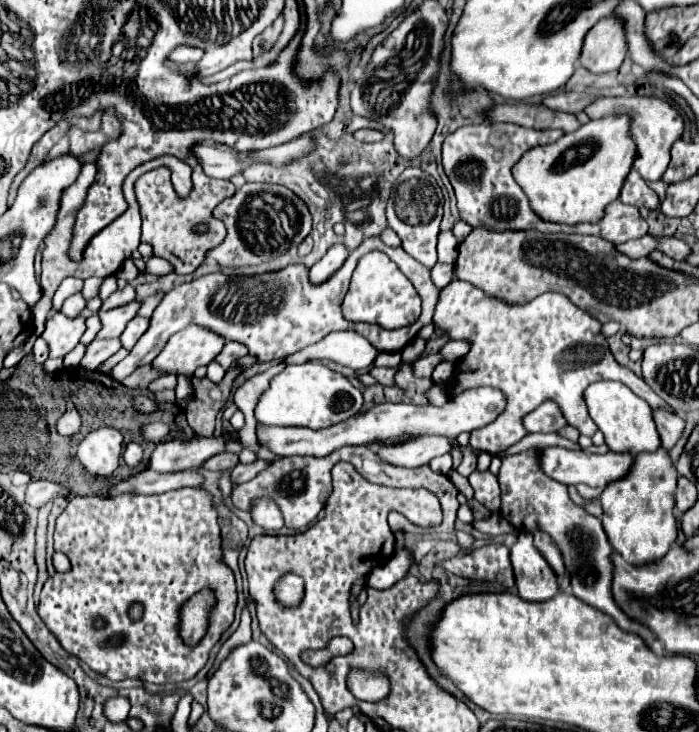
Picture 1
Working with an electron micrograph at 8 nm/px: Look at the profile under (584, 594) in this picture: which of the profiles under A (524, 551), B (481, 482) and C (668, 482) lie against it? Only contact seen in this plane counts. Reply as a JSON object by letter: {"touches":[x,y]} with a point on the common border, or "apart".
{"A":{"touches":[526,531]},"B":{"touches":[500,493]},"C":{"touches":[606,535]}}

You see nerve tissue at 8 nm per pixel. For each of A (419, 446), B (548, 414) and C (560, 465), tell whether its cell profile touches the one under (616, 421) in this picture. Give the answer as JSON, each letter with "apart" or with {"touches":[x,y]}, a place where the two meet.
{"A":"apart","B":"apart","C":{"touches":[622,452]}}

